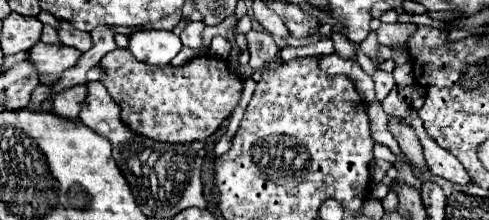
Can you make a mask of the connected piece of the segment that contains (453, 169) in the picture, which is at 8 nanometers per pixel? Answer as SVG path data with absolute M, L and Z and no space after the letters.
M408 109L408 117L402 117L400 121L404 121L406 125L412 125L412 129L416 131L422 147L424 147L424 157L426 157L426 163L430 167L430 171L438 177L444 177L452 183L458 183L458 185L468 185L472 183L470 177L466 175L466 171L462 169L460 161L452 155L452 153L446 153L446 149L440 149L440 145L436 145L436 141L432 141L432 137L428 137L416 109Z

